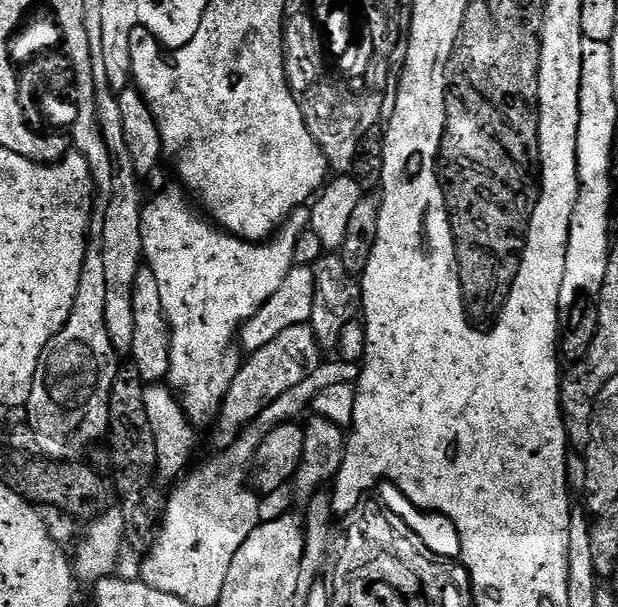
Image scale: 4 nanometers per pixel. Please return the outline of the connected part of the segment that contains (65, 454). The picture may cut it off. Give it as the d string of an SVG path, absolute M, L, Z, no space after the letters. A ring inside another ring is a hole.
M101 215L91 217L90 242L72 311L64 327L44 347L36 367L32 391L24 406L30 429L34 432L34 445L38 448L35 450L59 463L85 458L90 445L96 444L101 437L103 440L110 427L109 399L120 357L104 323L108 286L104 276L103 235L104 219Z

